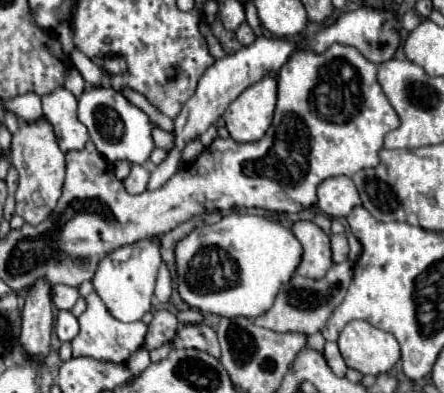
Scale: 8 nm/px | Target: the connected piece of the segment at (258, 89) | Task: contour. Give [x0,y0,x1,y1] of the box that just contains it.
[223,75,275,143]

